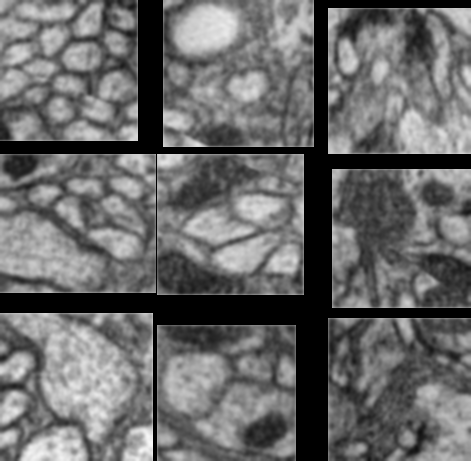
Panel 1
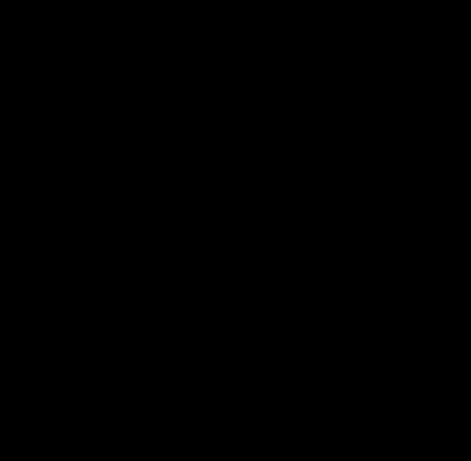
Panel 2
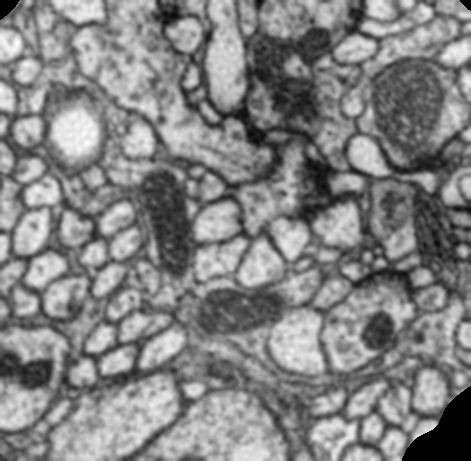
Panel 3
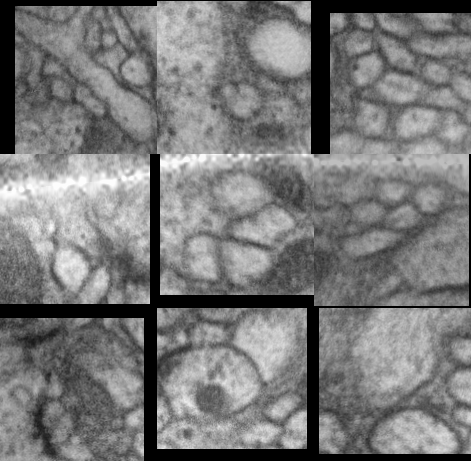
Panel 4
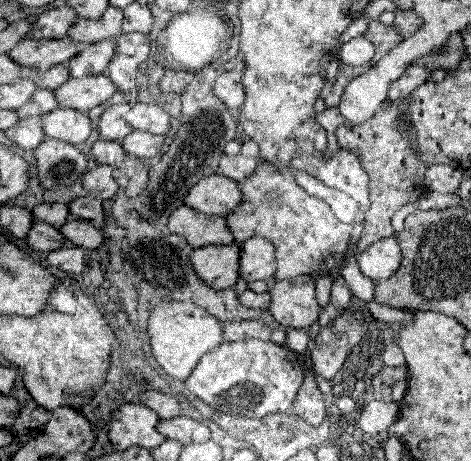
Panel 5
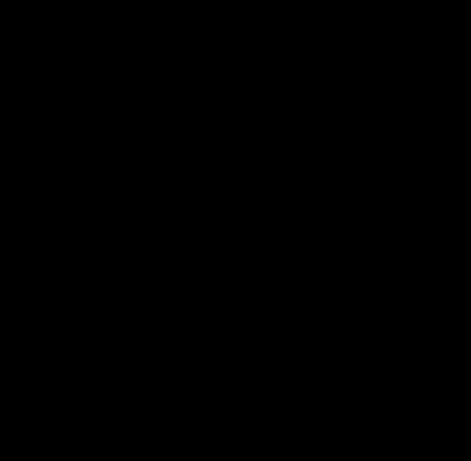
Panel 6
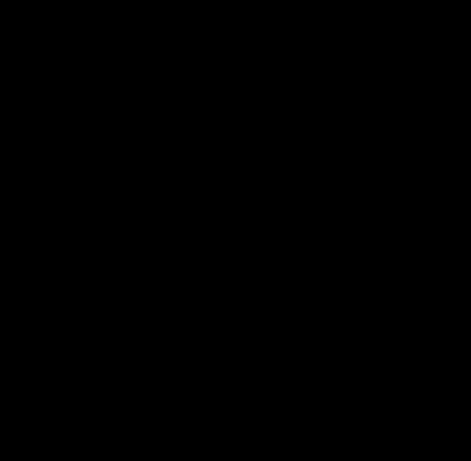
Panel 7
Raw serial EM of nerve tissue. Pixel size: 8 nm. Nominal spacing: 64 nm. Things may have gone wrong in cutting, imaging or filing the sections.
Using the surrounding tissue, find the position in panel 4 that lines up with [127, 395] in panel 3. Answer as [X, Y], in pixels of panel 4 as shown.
[419, 244]

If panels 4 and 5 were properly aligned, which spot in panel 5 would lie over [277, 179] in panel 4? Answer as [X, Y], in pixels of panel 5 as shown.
[189, 180]

